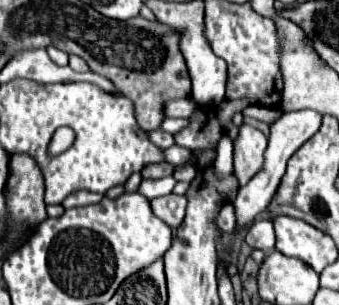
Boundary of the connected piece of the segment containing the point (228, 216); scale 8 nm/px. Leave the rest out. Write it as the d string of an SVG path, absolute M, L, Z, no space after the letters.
M226 204L220 214L218 214L218 228L226 234L232 234L236 228L236 216L234 216L234 208L232 204Z

